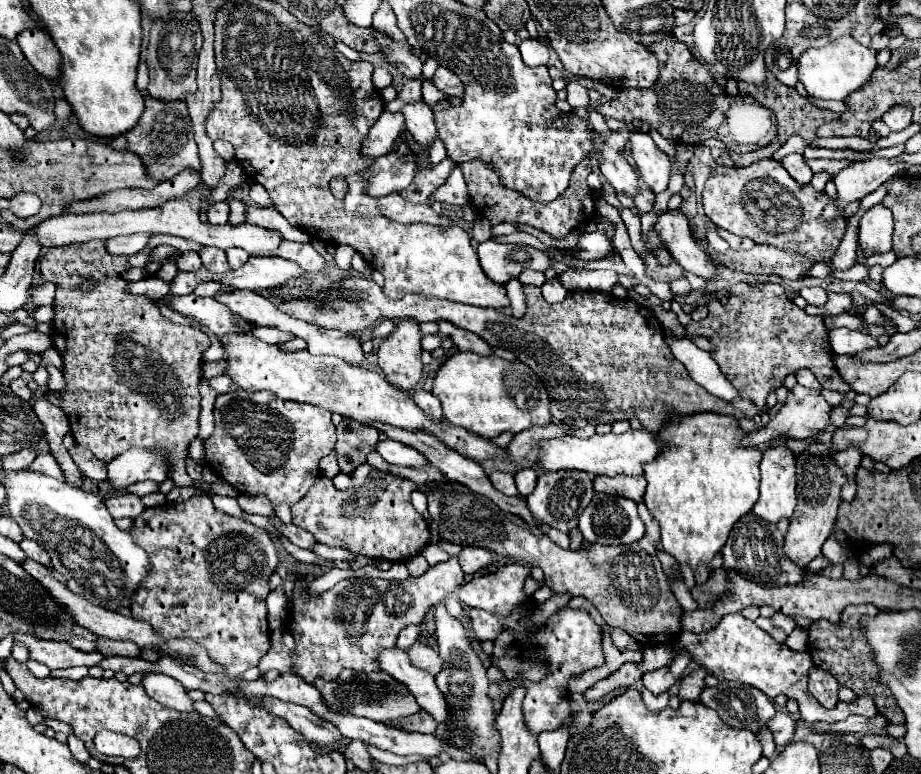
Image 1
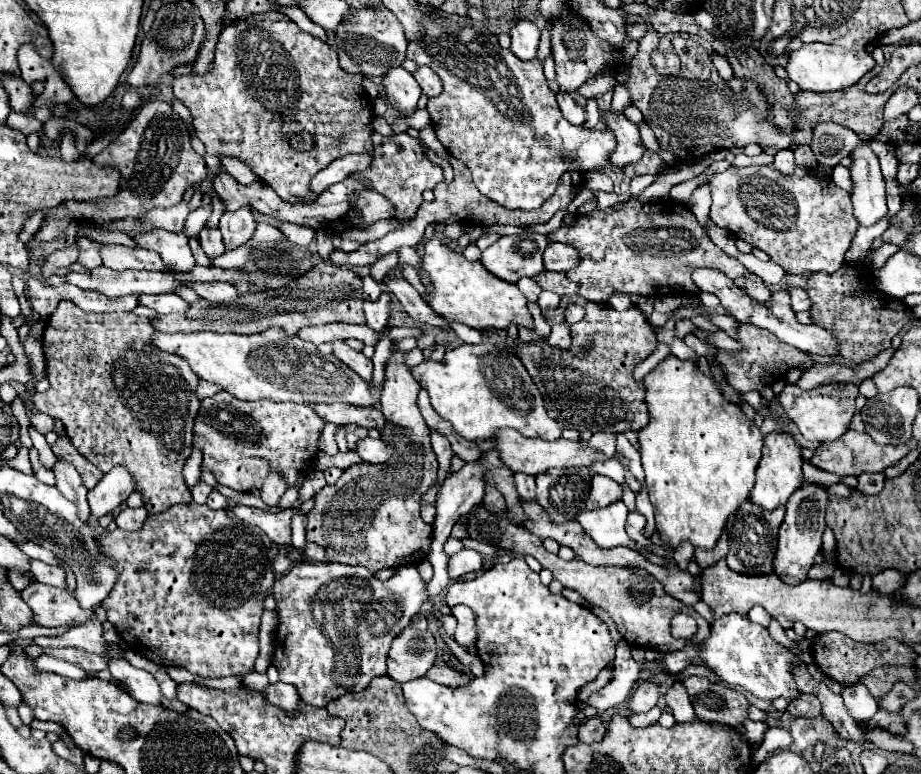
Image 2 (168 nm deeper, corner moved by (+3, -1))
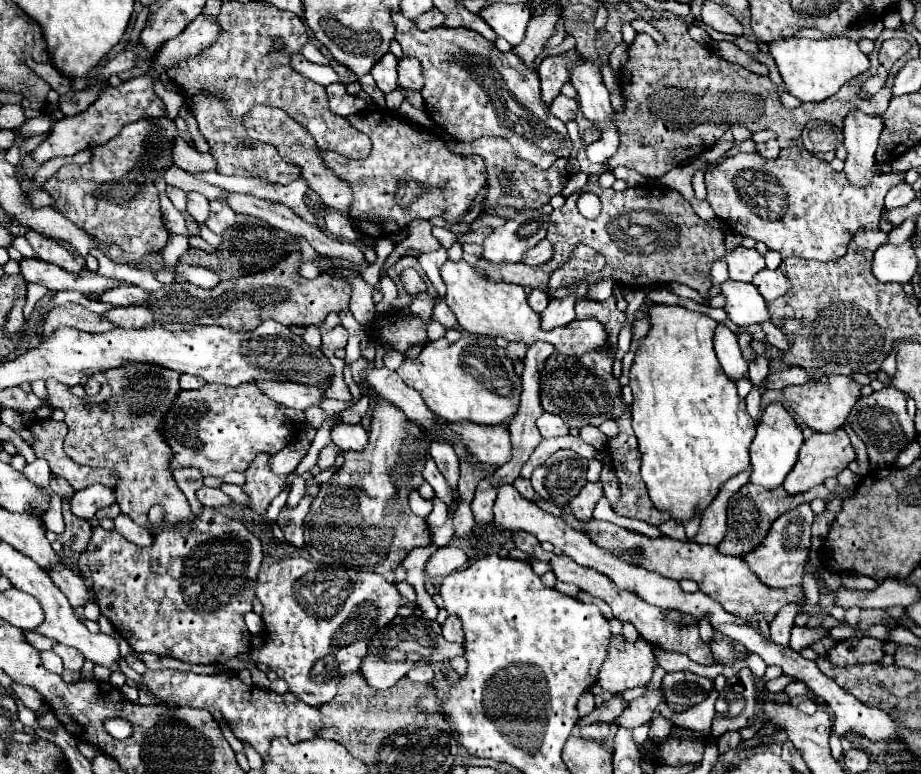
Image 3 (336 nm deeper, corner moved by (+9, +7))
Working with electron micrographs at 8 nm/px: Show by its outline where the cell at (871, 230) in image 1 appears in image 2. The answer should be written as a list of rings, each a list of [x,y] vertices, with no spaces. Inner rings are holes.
[[[864,141],[850,153],[852,157],[852,177],[854,189],[850,191],[854,203],[854,217],[860,225],[874,225],[886,215],[886,187],[884,177],[880,173],[880,163],[876,153],[870,149],[870,143]]]

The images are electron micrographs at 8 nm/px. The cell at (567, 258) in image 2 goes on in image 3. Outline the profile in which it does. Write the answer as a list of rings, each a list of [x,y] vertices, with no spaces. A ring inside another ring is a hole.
[[[542,239],[540,241],[540,245],[536,245],[536,247],[532,247],[530,251],[528,251],[528,257],[524,257],[524,263],[528,263],[528,265],[540,265],[540,263],[546,263],[550,257],[552,257],[552,245],[550,245],[550,241],[548,239]]]

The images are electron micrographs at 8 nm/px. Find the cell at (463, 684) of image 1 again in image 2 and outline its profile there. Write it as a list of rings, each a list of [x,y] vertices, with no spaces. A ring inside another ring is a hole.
[[[442,665],[442,667],[432,667],[428,673],[426,673],[428,679],[432,681],[438,681],[438,683],[444,683],[448,687],[458,687],[458,685],[466,685],[470,681],[470,677],[462,675],[462,673],[456,673],[452,667],[448,665]]]

